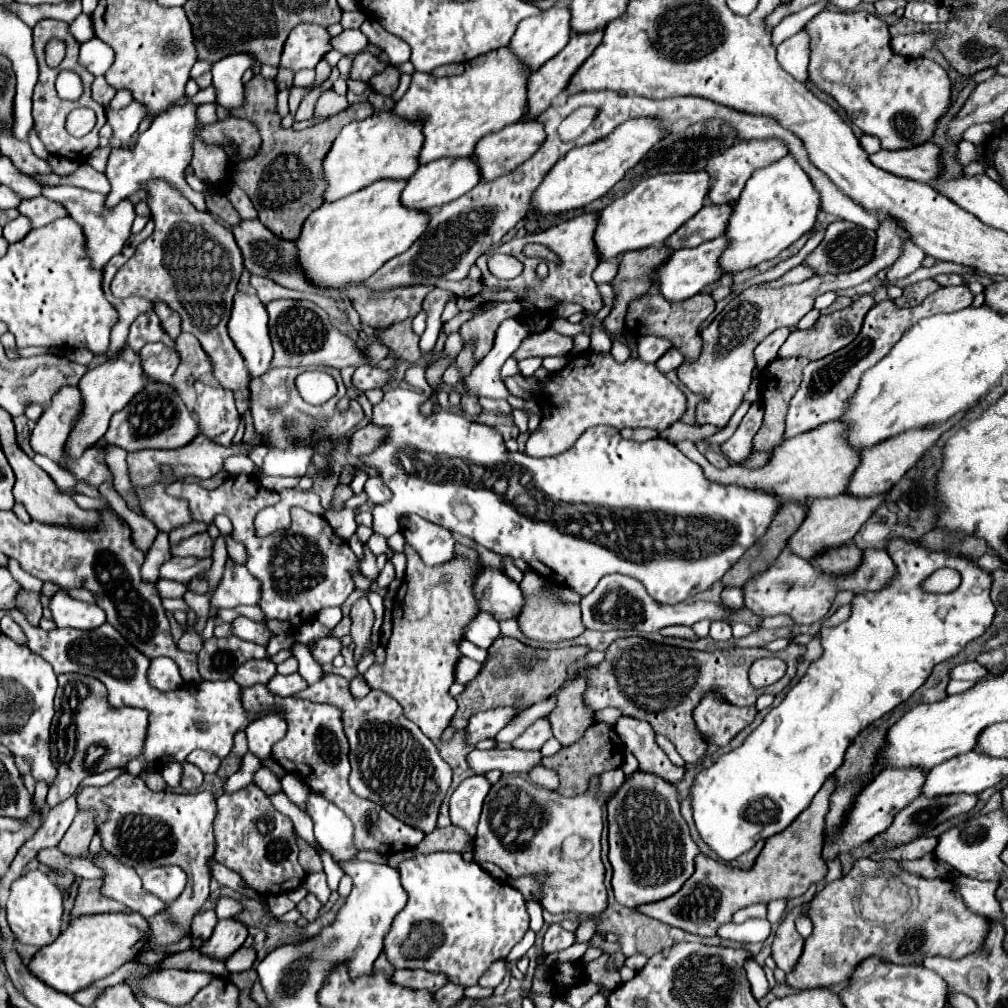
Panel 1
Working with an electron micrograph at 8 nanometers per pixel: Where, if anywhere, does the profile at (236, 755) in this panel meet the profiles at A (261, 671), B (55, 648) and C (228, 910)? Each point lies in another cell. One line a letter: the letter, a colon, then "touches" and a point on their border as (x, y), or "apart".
A: apart
B: touches (232, 743)
C: apart

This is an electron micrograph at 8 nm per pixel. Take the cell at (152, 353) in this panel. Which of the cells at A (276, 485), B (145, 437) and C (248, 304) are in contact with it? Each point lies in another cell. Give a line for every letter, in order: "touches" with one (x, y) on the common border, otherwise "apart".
A: apart
B: touches (164, 383)
C: apart

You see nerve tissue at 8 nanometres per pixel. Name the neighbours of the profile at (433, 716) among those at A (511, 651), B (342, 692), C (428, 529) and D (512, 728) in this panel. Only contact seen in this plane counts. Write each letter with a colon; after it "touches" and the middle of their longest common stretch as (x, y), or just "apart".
A: touches (452, 715)
B: touches (403, 711)
C: touches (430, 565)
D: apart

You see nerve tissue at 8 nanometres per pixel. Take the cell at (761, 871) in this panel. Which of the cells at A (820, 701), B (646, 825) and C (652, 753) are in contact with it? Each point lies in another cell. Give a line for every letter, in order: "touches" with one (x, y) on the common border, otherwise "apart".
A: touches (801, 812)
B: touches (677, 890)
C: apart

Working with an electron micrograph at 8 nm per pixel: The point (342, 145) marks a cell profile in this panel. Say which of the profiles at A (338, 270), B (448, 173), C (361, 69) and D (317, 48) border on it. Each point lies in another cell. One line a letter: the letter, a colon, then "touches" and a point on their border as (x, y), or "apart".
A: touches (363, 188)
B: touches (413, 172)
C: apart
D: apart

